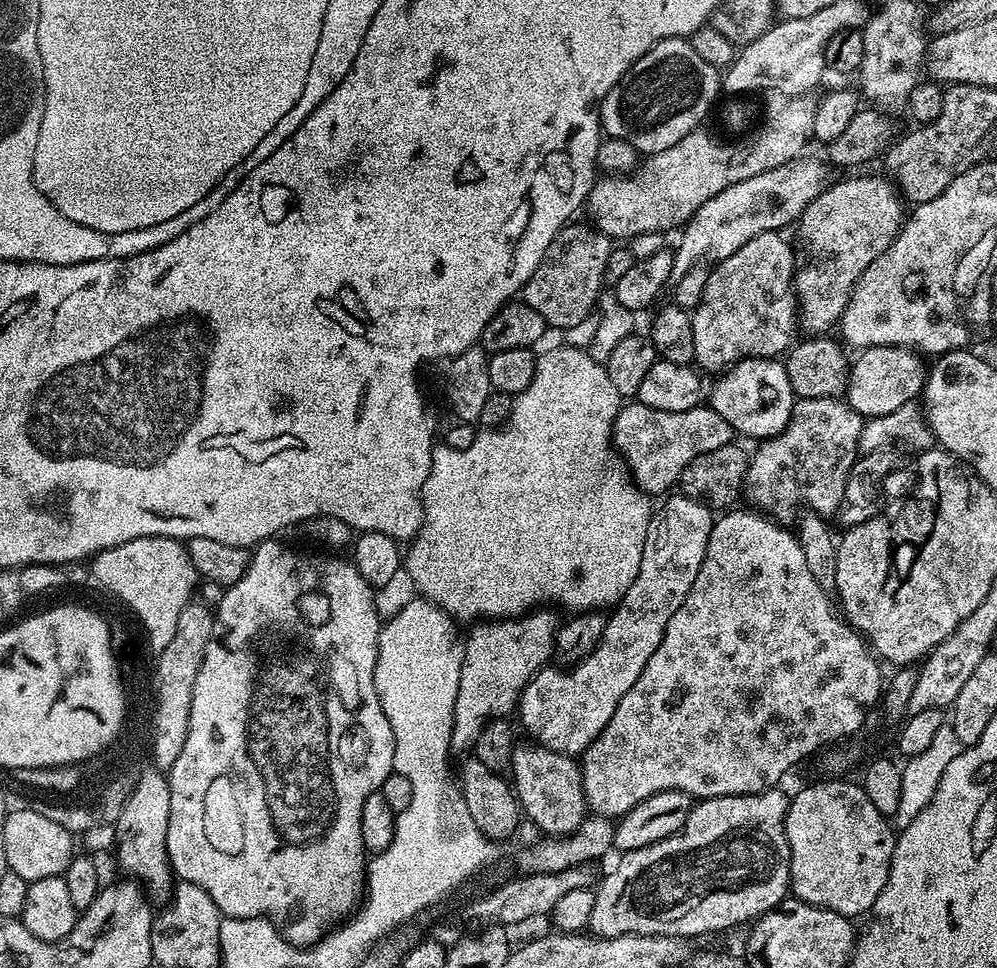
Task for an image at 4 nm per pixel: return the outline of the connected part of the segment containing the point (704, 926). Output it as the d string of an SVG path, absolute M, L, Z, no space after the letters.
M779 787L766 788L763 792L742 794L741 796L710 796L693 803L686 822L670 838L662 838L650 846L642 846L638 850L630 850L619 857L620 861L612 868L612 873L595 889L594 911L590 914L588 928L591 935L605 936L704 936L707 932L724 932L735 924L747 925L755 921L763 912L770 912L783 905L790 892L790 846L786 838L784 823L788 813L789 793L780 792Z

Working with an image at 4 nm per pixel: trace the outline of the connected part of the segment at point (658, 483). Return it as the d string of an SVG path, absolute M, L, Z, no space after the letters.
M628 402L621 407L614 429L616 451L627 464L638 487L649 494L675 489L682 470L694 462L694 458L710 454L710 450L718 450L718 446L726 446L733 440L730 422L726 422L726 418L710 406L671 412L654 410L639 402Z

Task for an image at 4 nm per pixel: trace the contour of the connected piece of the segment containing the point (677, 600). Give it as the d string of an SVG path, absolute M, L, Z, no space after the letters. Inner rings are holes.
M672 494L667 497L668 501L664 505L657 507L652 514L652 521L646 530L646 546L642 554L642 566L638 566L638 578L634 578L634 582L630 586L630 590L620 599L619 604L615 605L614 611L608 616L608 625L606 630L600 636L600 642L596 645L596 649L592 651L590 656L575 661L571 665L569 672L559 672L553 666L545 666L533 676L529 684L527 684L520 693L518 701L518 713L520 712L520 724L524 728L528 728L528 732L533 736L533 741L539 742L545 749L550 752L562 752L567 756L579 757L590 746L590 742L594 742L598 738L598 734L602 734L602 730L606 726L606 722L610 722L610 718L614 714L614 710L618 706L618 702L622 702L622 694L626 694L626 690L630 690L630 686L634 686L634 682L638 682L638 678L642 674L642 670L646 666L646 662L650 662L650 654L654 654L654 650L658 650L658 646L664 637L666 630L666 622L670 622L670 618L674 618L674 610L678 610L678 606L682 606L682 602L686 598L686 594L690 594L690 586L694 586L694 578L698 578L698 570L702 566L702 558L706 558L706 546L710 542L710 530L714 523L713 509L707 504L698 502L694 498L683 494Z

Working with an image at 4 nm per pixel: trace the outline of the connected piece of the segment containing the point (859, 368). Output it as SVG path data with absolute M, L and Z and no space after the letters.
M870 347L863 349L856 360L849 367L848 386L845 392L845 401L851 408L859 413L862 418L881 417L882 414L890 414L898 410L899 406L913 403L924 389L924 381L927 377L926 364L923 364L921 355L909 348L902 347Z

